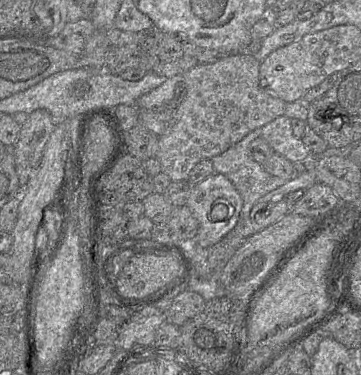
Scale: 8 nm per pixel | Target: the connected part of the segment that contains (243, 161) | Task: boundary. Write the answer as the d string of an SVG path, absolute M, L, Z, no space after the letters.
M256 129L211 159L214 172L225 175L242 197L241 220L249 216L252 207L261 197L290 180L269 174L253 159L250 144L260 136L261 129Z

